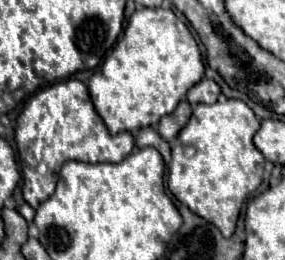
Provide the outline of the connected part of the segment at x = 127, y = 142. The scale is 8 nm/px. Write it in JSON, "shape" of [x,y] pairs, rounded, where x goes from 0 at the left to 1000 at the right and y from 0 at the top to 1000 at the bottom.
{"shape":[[[239,300],[133,346],[91,385],[84,423],[56,462],[56,554],[84,692],[77,762],[112,800],[133,800],[189,746],[204,662],[225,623],[428,623],[470,569],[470,531],[456,508],[421,508],[393,531],[330,423],[309,338],[267,300]]]}

